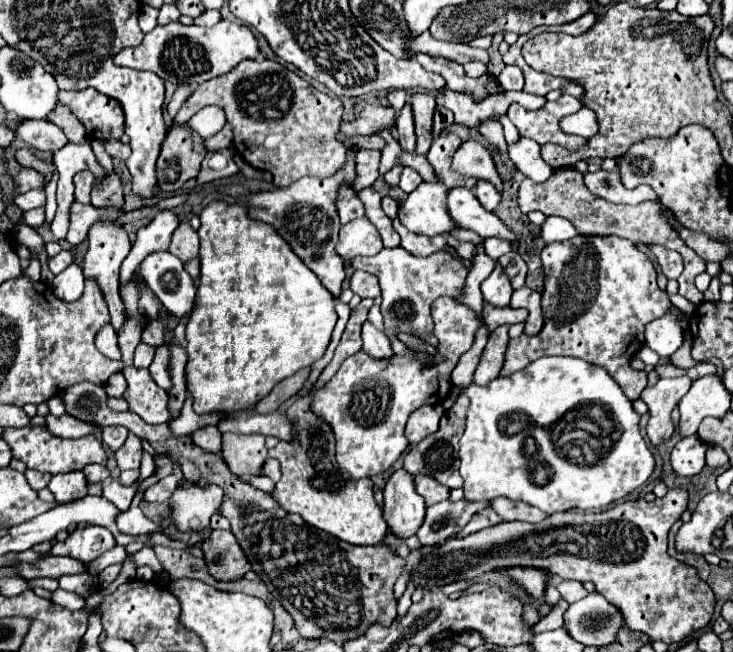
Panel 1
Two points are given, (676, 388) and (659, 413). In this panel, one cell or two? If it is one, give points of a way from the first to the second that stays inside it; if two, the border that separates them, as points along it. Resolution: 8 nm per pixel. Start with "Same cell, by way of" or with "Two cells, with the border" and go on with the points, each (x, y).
Same cell, by way of (670, 401)

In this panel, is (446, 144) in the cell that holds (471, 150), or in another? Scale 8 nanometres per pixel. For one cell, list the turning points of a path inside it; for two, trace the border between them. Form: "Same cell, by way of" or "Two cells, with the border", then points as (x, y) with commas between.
Two cells, with the border (463, 142), (463, 145), (455, 152), (452, 169), (462, 175), (472, 176), (477, 180)

